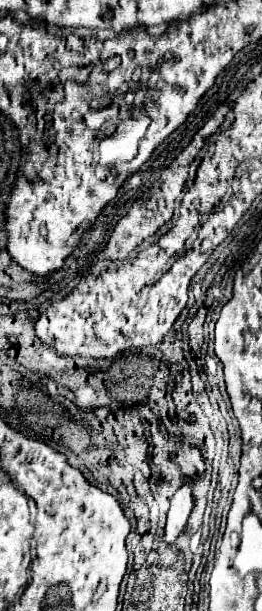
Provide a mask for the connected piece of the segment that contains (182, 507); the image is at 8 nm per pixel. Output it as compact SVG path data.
M181 486L173 498L171 498L171 508L167 514L167 526L165 526L165 540L169 544L175 542L175 538L179 536L179 532L185 528L187 518L193 510L193 496L191 496L191 488L189 486Z

